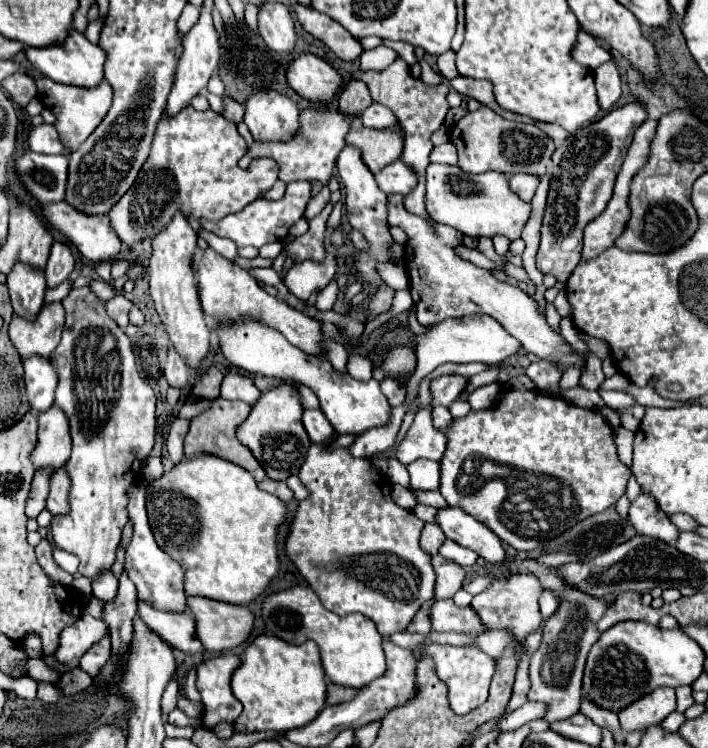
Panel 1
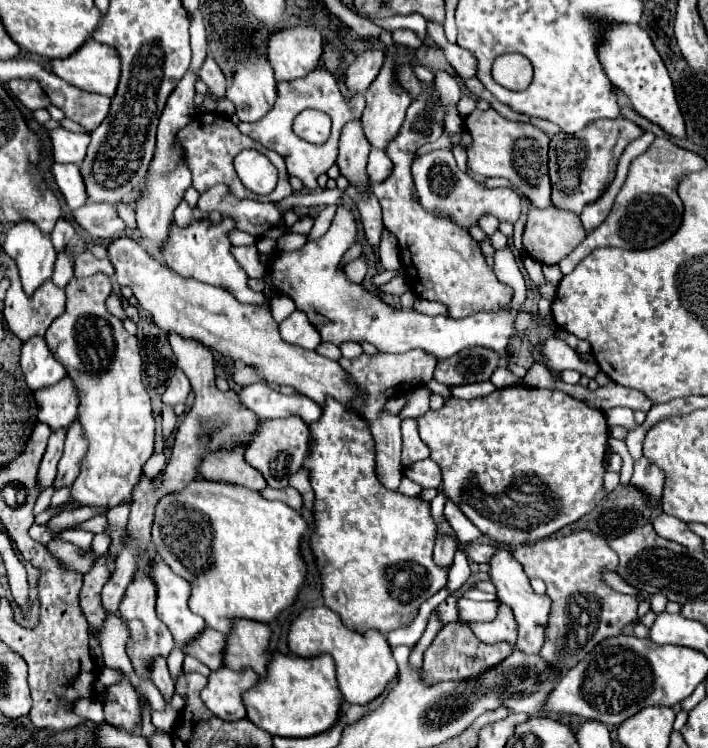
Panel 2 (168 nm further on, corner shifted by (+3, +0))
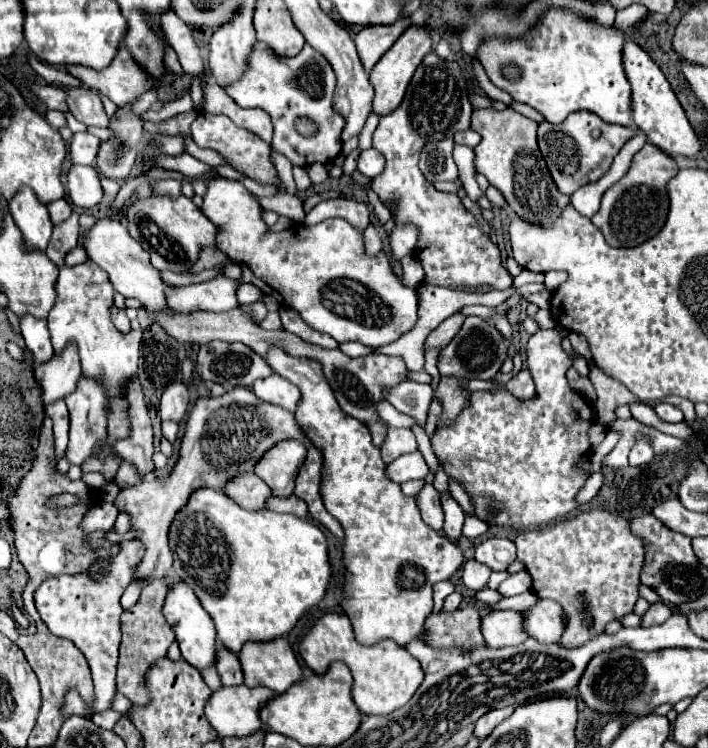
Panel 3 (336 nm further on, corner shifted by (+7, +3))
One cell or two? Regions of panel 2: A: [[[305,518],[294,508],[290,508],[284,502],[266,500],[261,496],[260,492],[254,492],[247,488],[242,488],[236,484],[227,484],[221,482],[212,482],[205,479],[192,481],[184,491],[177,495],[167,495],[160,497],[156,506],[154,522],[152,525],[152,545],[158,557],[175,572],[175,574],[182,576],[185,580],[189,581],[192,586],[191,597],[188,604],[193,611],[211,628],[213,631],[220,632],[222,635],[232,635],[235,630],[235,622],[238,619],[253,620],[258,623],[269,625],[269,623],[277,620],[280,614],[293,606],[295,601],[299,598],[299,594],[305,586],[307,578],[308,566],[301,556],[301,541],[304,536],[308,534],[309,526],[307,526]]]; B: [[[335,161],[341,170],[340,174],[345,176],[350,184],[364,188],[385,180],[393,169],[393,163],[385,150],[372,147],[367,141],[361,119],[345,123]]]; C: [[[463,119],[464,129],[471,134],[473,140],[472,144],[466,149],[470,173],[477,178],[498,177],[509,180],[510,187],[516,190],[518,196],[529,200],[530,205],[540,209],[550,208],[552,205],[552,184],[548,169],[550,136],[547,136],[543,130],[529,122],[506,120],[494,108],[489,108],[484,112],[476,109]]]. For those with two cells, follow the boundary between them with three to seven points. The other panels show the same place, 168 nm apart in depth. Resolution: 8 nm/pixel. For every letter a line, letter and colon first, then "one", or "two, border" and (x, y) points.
A: one
B: two, border (371, 146), (368, 151), (365, 167), (370, 183)
C: one

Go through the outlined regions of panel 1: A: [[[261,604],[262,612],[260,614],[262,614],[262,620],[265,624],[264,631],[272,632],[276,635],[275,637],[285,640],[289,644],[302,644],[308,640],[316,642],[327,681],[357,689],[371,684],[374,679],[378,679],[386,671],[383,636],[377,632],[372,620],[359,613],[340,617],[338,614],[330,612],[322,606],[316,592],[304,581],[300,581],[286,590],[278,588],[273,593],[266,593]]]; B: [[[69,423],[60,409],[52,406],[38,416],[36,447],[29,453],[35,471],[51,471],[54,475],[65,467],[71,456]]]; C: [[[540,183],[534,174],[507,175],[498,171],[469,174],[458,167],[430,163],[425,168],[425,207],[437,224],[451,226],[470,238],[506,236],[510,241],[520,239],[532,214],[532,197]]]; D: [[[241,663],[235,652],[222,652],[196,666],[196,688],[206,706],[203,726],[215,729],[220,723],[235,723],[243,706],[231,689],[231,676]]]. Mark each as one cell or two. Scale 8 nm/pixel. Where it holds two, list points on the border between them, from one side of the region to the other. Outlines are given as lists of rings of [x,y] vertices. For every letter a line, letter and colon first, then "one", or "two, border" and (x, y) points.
A: one
B: one
C: two, border (509, 175), (509, 187), (523, 199), (530, 202)
D: one

